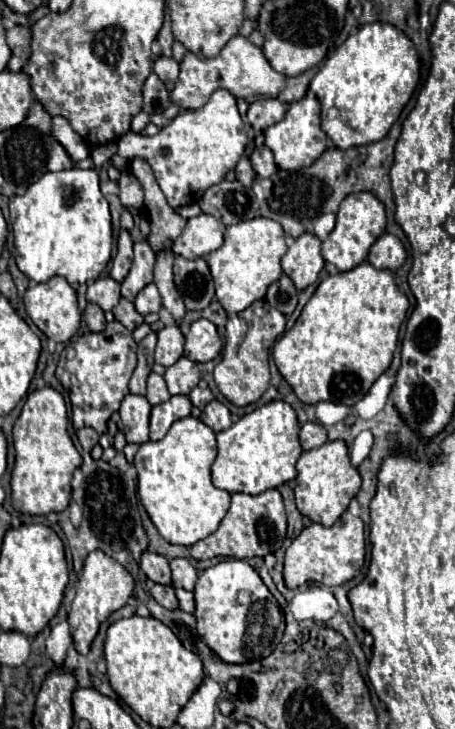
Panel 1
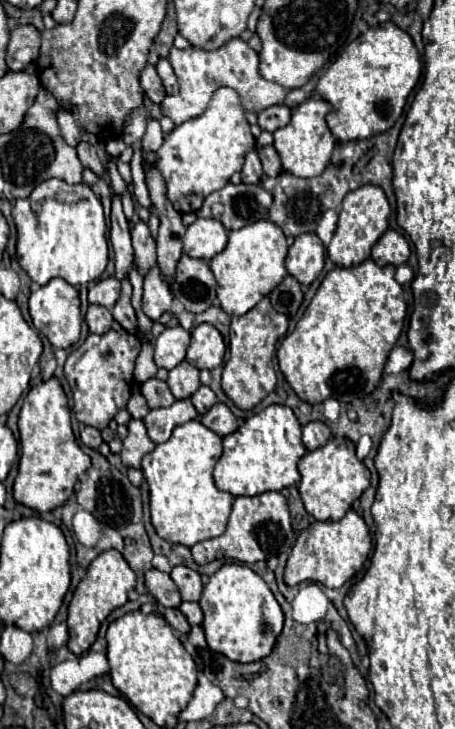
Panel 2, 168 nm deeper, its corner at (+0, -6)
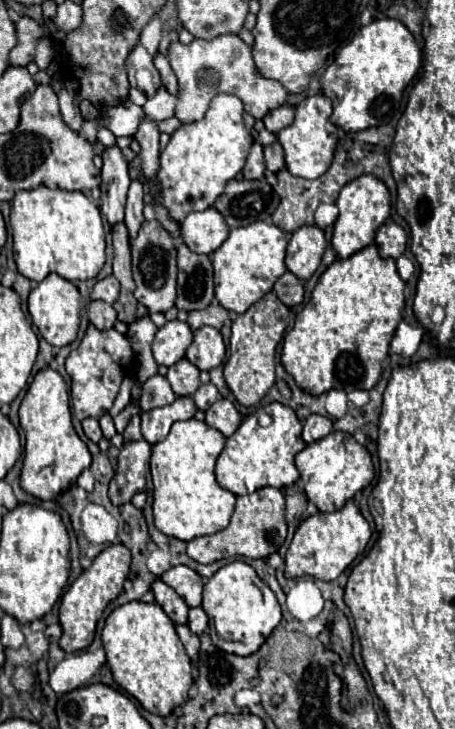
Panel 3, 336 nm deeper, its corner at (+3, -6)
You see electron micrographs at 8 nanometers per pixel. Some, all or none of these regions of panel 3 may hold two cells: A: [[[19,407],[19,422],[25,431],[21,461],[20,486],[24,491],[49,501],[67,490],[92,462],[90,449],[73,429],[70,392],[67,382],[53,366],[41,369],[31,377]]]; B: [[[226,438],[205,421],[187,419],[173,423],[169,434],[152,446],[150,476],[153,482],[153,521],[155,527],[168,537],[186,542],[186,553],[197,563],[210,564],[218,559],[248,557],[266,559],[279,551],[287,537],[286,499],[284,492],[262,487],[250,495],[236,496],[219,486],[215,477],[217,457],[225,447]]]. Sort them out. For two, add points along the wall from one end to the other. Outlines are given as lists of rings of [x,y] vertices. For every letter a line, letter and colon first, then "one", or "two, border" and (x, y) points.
A: one
B: two, border (236, 496), (229, 522), (223, 528), (211, 534), (197, 536), (186, 542)

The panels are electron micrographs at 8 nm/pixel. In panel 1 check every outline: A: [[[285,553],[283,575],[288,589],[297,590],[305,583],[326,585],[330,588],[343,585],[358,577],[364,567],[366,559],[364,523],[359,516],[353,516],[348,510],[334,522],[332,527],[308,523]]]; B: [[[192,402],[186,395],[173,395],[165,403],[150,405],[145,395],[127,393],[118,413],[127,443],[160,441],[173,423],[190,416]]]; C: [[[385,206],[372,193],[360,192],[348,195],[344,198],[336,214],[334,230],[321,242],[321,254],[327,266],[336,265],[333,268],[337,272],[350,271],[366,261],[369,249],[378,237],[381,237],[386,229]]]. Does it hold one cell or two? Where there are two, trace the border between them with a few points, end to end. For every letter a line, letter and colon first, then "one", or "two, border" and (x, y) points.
A: one
B: two, border (152, 406), (148, 420), (149, 439)
C: one

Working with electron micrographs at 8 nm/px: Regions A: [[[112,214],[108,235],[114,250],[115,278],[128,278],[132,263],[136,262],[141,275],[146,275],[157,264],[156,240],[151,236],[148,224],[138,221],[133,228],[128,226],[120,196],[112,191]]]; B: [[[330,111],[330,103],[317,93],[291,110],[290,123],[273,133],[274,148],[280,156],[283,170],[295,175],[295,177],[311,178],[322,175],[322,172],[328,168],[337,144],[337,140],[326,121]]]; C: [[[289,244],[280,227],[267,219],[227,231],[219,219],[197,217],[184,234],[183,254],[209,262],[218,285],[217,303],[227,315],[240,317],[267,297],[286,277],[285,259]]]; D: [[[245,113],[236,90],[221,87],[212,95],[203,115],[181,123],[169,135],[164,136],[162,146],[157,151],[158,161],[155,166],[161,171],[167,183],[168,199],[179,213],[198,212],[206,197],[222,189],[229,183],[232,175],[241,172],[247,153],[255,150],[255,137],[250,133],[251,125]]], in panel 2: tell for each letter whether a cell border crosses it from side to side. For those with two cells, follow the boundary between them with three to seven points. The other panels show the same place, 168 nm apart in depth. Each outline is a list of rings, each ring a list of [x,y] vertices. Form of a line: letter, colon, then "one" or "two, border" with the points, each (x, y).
A: two, border (131, 228), (130, 242), (135, 261)
B: one
C: two, border (228, 231), (226, 233), (227, 243), (224, 248), (208, 261)
D: one

